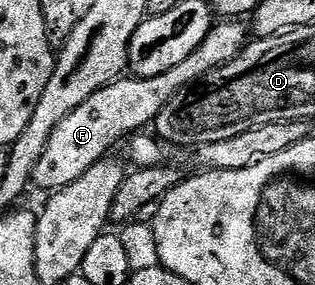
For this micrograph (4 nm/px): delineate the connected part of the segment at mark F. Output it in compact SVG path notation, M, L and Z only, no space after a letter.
M227 19L219 24L216 24L209 31L205 43L201 43L201 47L197 47L197 51L193 51L193 55L189 55L189 59L177 63L177 67L169 67L169 71L165 71L165 75L153 75L152 77L124 76L118 81L111 82L101 91L97 91L97 95L89 95L89 99L85 99L85 103L81 103L81 107L77 107L77 111L69 111L69 115L65 115L65 119L61 119L61 123L57 123L57 127L53 127L53 133L49 135L49 141L45 143L45 149L41 151L41 155L37 159L35 170L31 175L34 188L58 191L69 187L69 183L77 183L77 179L81 179L81 175L85 175L85 171L89 171L89 167L93 167L98 161L104 160L110 154L107 152L115 144L116 148L132 133L146 130L154 122L155 116L163 110L165 103L169 103L169 99L173 99L173 95L177 95L188 85L196 84L208 73L232 61L243 49L243 46L248 44L249 33L247 37L246 31L239 26L242 24L235 19Z

